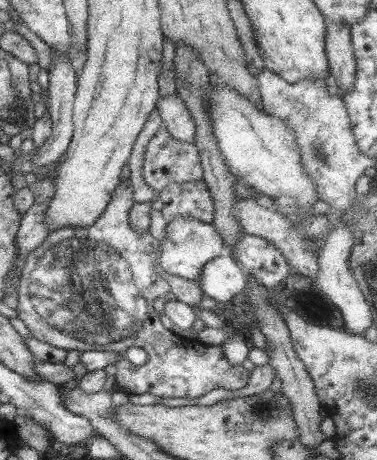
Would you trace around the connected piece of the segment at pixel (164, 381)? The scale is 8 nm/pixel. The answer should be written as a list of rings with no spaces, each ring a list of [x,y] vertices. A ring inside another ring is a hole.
[[[120,182],[118,187],[114,190],[112,197],[110,198],[110,203],[106,210],[90,227],[60,227],[56,231],[51,232],[48,235],[47,240],[40,246],[32,255],[29,256],[27,262],[24,262],[23,277],[20,278],[19,283],[19,294],[18,301],[19,305],[17,311],[19,313],[18,317],[22,319],[26,327],[31,331],[33,337],[42,341],[56,349],[62,350],[77,350],[79,352],[86,351],[108,351],[108,353],[116,353],[118,359],[122,360],[117,363],[118,372],[115,376],[115,383],[124,393],[130,394],[140,394],[140,393],[150,393],[150,395],[156,395],[156,397],[184,397],[184,399],[194,399],[197,397],[202,397],[206,395],[212,389],[218,387],[223,387],[224,389],[230,389],[234,391],[244,387],[248,381],[250,372],[246,370],[242,365],[230,366],[228,359],[224,358],[224,352],[222,352],[222,347],[220,346],[205,346],[200,342],[192,341],[190,339],[185,339],[182,336],[172,333],[172,330],[168,330],[166,327],[162,326],[160,321],[160,315],[156,310],[154,310],[153,303],[160,296],[166,296],[170,293],[170,285],[164,277],[160,277],[156,273],[156,264],[159,259],[159,245],[160,242],[152,237],[152,235],[144,231],[144,233],[138,233],[132,229],[130,221],[128,219],[130,210],[132,210],[132,205],[135,204],[132,200],[132,193],[134,193],[134,187],[132,182],[127,185]],[[130,347],[140,347],[147,354],[147,363],[144,365],[134,365],[129,363],[128,360],[124,359],[124,351],[128,351]]]

